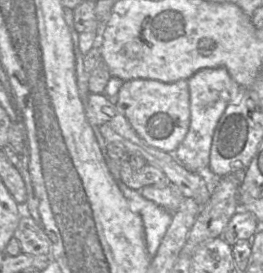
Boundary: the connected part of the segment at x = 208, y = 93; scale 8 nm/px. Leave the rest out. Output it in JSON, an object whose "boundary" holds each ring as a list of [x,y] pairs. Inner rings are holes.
{"boundary":[[[205,68],[196,72],[187,80],[190,93],[190,126],[188,133],[173,156],[189,171],[216,182],[218,177],[208,170],[210,148],[214,130],[226,108],[238,103],[243,96],[243,89],[224,68]]]}

